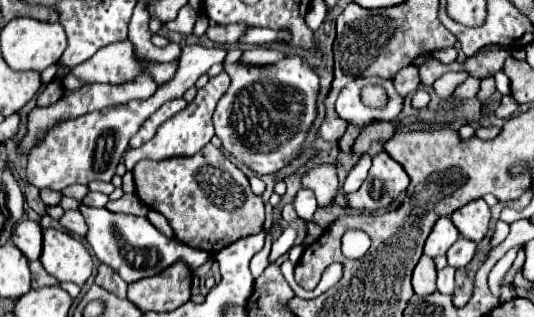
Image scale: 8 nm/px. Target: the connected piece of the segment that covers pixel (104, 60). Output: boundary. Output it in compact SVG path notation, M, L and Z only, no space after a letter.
M121 40L121 42L113 42L113 44L109 44L109 46L105 46L105 48L101 48L101 50L97 50L89 60L85 60L83 64L79 64L79 66L75 66L67 76L65 76L65 80L63 80L63 96L67 96L67 94L71 94L71 92L75 92L75 90L79 90L79 88L83 88L83 86L87 86L87 84L93 84L93 82L97 82L97 84L125 84L125 82L129 82L129 80L135 80L137 76L141 76L141 74L149 74L157 84L163 84L165 80L169 80L169 78L173 78L173 72L177 70L177 62L175 64L157 64L157 62L145 62L145 60L141 60L139 56L137 56L137 52L135 52L135 48L133 48L133 44L129 42L129 40Z

